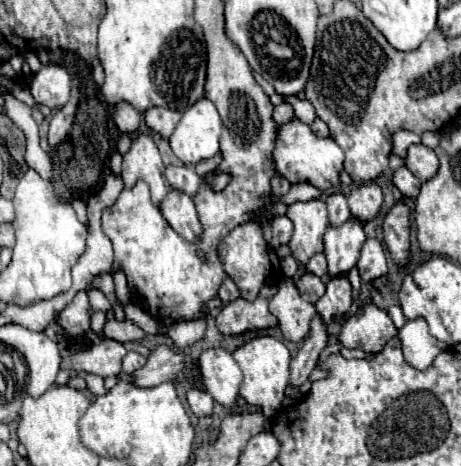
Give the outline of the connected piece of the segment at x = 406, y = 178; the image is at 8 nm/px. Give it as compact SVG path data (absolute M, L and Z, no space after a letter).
M400 166L394 176L392 176L392 182L394 186L404 194L404 196L410 196L410 198L416 198L418 196L418 190L422 186L422 182L406 168L406 166Z

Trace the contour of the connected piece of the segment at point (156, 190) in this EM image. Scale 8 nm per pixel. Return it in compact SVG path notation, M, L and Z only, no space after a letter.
M138 132L138 136L132 140L130 150L124 154L122 178L128 188L136 184L136 180L144 180L150 186L156 206L160 206L160 200L164 200L164 192L168 192L170 186L166 186L164 164L150 132Z

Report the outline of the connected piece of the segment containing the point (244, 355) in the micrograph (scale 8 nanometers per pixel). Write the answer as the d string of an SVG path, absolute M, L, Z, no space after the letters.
M256 336L250 342L238 346L232 352L232 356L234 356L234 360L238 362L238 366L244 374L244 380L242 380L242 386L240 386L240 396L248 404L260 406L266 416L276 414L282 408L284 388L290 380L290 370L288 370L290 352L288 352L288 348L280 340L276 340L274 336Z

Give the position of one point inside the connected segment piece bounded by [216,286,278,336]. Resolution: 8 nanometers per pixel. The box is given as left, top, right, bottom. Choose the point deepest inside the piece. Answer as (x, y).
(240, 315)

